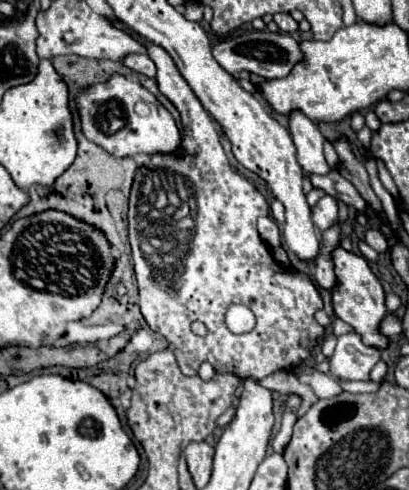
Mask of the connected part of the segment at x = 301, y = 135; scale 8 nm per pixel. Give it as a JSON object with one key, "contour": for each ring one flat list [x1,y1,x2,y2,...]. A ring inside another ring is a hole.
{"contour":[[291,111,289,133,297,147,297,161,303,167,303,171,311,175,327,175,331,169,323,157,325,137,317,129,317,125,301,111]]}

